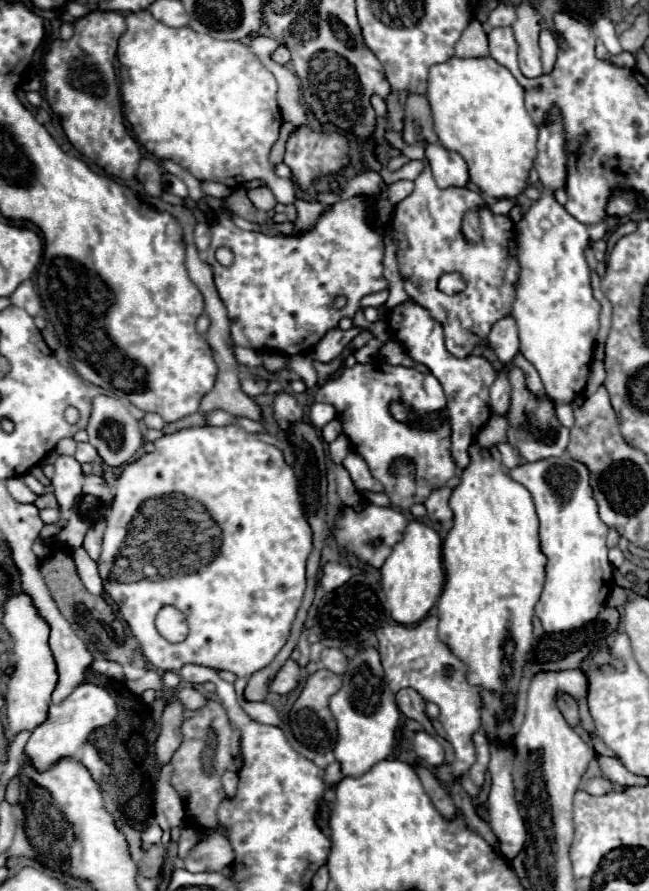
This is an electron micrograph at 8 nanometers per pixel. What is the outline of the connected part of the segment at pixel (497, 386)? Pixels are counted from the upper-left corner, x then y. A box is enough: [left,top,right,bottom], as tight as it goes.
[491,369,511,415]

